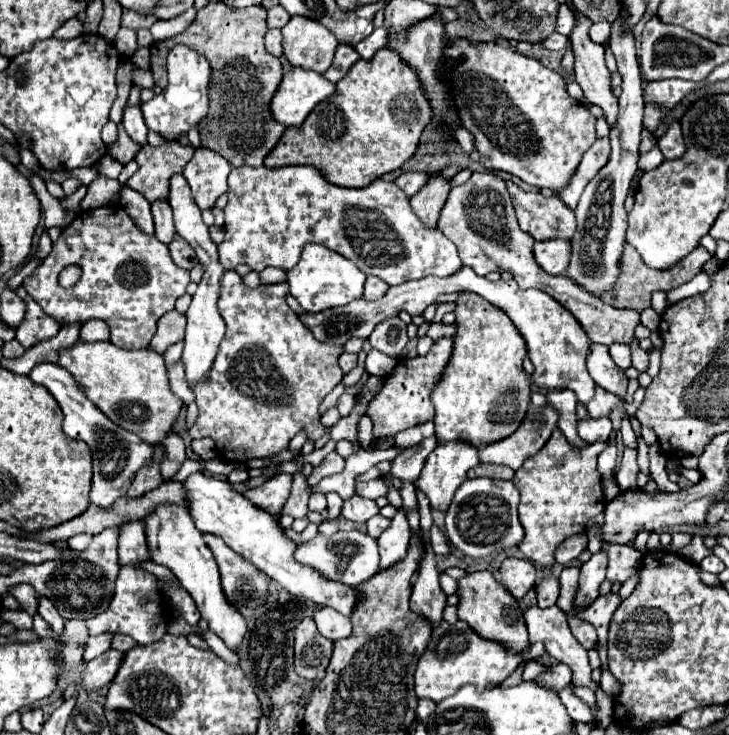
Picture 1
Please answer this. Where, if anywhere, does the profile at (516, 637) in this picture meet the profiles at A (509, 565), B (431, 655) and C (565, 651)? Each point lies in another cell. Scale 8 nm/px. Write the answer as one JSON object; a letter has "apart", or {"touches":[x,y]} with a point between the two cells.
{"A":{"touches":[505,587]},"B":{"touches":[488,639]},"C":{"touches":[525,627]}}

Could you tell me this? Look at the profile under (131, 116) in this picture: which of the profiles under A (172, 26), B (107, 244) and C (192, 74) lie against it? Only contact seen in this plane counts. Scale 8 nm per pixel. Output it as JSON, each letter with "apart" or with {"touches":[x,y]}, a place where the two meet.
{"A":"apart","B":"apart","C":{"touches":[143,117]}}

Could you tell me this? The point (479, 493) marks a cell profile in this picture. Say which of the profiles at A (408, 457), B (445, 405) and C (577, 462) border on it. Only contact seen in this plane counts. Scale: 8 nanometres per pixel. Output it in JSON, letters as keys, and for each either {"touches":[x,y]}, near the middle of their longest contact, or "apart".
{"A":"apart","B":"apart","C":{"touches":[518,511]}}

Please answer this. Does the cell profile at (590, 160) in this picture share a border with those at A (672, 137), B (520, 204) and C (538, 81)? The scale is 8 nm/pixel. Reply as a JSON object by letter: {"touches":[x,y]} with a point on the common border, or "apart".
{"A":"apart","B":{"touches":[566,203]},"C":{"touches":[581,157]}}

